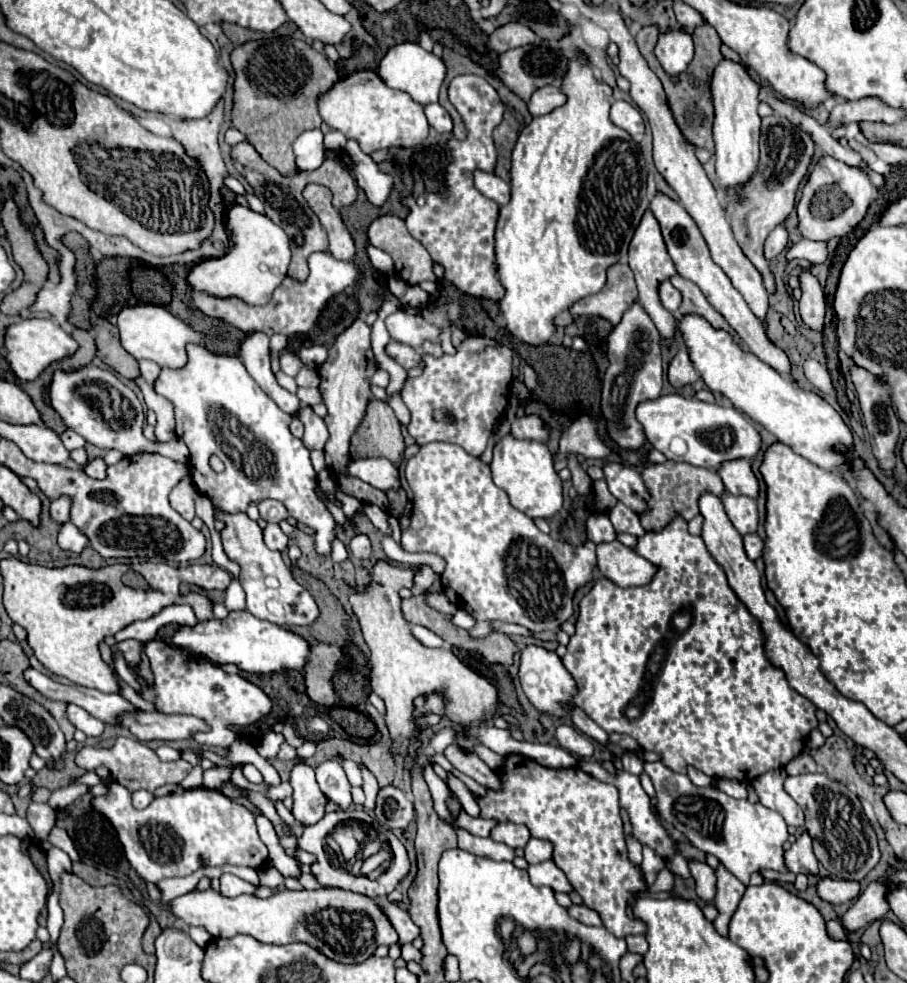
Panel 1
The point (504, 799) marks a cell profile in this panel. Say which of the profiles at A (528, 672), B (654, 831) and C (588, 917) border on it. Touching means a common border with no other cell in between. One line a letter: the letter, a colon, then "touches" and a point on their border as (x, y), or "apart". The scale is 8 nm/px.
A: apart
B: touches (603, 782)
C: touches (594, 910)

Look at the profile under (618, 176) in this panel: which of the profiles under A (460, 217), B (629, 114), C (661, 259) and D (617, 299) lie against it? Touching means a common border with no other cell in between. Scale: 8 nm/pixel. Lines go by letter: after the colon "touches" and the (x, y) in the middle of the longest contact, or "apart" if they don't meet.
A: touches (495, 257)
B: touches (616, 124)
C: touches (633, 232)
D: touches (600, 289)

